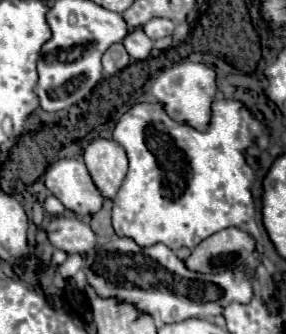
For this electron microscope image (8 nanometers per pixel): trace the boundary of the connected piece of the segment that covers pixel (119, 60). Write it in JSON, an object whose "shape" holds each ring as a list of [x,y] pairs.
{"shape":[[[115,43],[103,55],[103,73],[107,77],[111,77],[111,75],[119,73],[121,69],[125,69],[129,65],[129,61],[131,59],[129,59],[129,53],[125,51],[123,43]]]}

